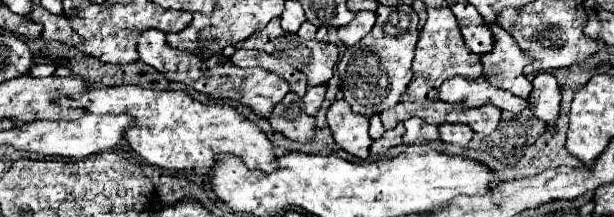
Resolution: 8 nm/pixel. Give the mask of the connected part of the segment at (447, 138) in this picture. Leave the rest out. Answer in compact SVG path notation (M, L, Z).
M444 125L444 127L438 127L438 131L440 131L440 139L444 143L452 143L452 145L460 145L460 147L466 147L474 135L470 127L448 127L448 125Z

